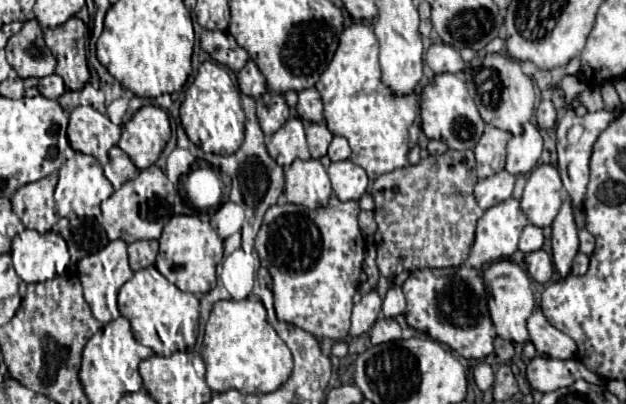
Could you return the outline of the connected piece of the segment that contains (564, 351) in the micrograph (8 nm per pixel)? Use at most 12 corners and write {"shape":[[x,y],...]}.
{"shape":[[541,308],[527,330],[537,354],[567,360],[577,352],[567,334],[547,322]]}

